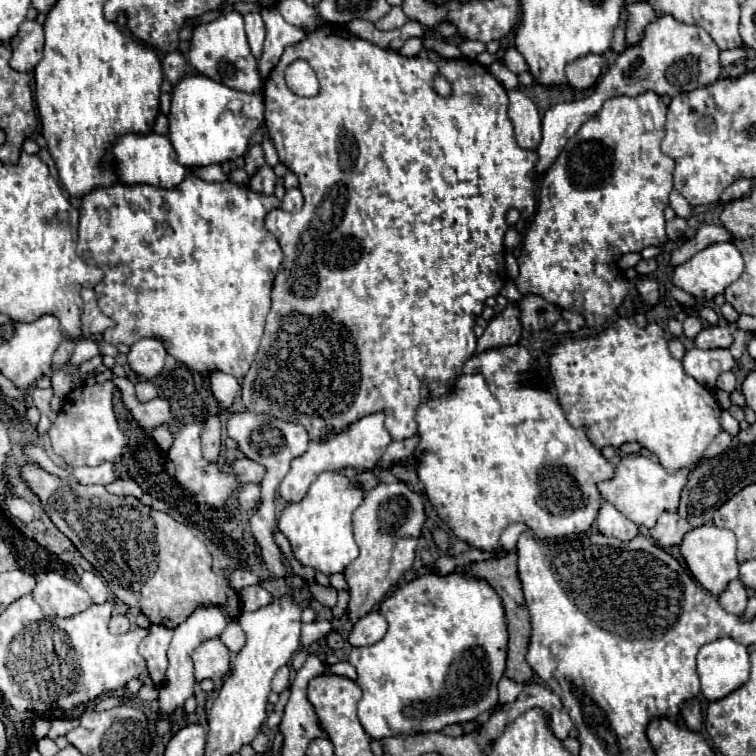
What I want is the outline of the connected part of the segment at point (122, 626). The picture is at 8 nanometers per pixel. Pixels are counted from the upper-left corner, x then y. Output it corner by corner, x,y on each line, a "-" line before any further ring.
125,615
111,617
111,621
109,621
109,631
111,633
127,633
129,629
131,629
131,623
129,623
129,619

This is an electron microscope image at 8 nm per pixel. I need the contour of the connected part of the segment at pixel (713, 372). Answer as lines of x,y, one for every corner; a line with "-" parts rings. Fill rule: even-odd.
697,349
685,353
683,357
683,369
689,377
703,383
707,389
715,387
717,377
723,371
731,371
735,367
735,359
729,353
729,349

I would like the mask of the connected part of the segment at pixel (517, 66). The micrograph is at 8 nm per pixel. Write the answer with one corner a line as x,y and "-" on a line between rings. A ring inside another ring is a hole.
509,47
503,55
503,63
507,65
507,69
511,69
513,73
521,73
521,71
527,71
527,63
523,59
523,55
519,51
515,51
513,47

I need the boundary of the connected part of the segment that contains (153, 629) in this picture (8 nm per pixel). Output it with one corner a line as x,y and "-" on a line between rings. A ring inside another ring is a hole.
151,624
149,634
139,643
139,653
143,655
147,673
154,683
154,677
160,677
159,686
162,686
162,677
166,677
168,667
167,646
171,641
171,629
163,625

